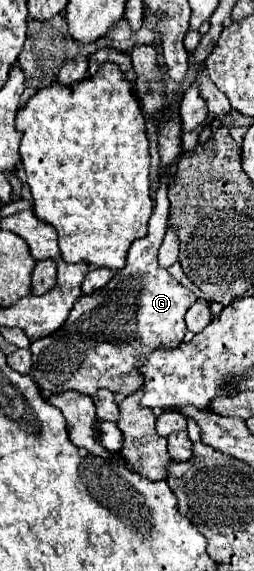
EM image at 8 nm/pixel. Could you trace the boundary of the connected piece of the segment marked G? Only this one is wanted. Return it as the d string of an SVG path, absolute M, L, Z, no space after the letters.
M173 162L159 178L155 192L155 210L149 220L149 234L129 248L127 264L115 272L107 286L93 294L81 294L71 310L71 316L51 336L31 342L33 366L31 378L41 390L61 394L75 390L93 396L97 390L107 388L115 394L129 396L141 386L143 374L139 366L157 348L177 348L181 344L185 328L185 312L197 302L197 296L181 286L165 268L159 266L157 254L165 238L169 198L167 188L171 176L177 174L177 162Z

